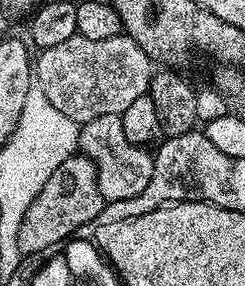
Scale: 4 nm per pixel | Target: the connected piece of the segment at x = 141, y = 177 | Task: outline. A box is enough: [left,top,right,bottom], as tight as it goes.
[77,115,155,202]

